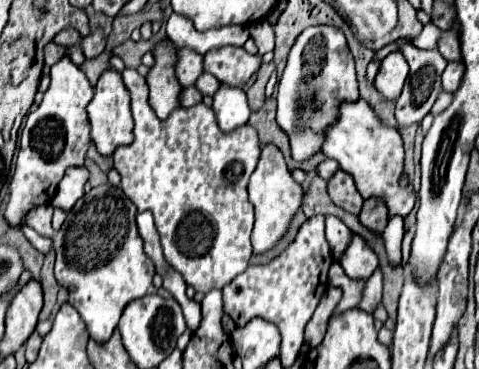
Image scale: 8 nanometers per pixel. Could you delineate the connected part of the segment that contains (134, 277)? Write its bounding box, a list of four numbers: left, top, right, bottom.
[52,187,156,341]

